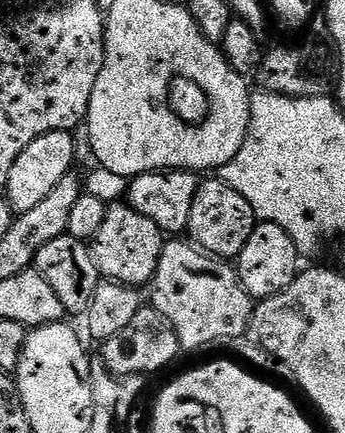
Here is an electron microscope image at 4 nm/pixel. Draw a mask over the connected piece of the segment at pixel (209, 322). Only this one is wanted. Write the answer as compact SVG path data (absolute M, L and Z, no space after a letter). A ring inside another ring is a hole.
M170 240L163 245L148 293L149 305L172 324L183 351L198 350L213 342L230 342L249 331L252 299L244 292L237 269L189 241Z

